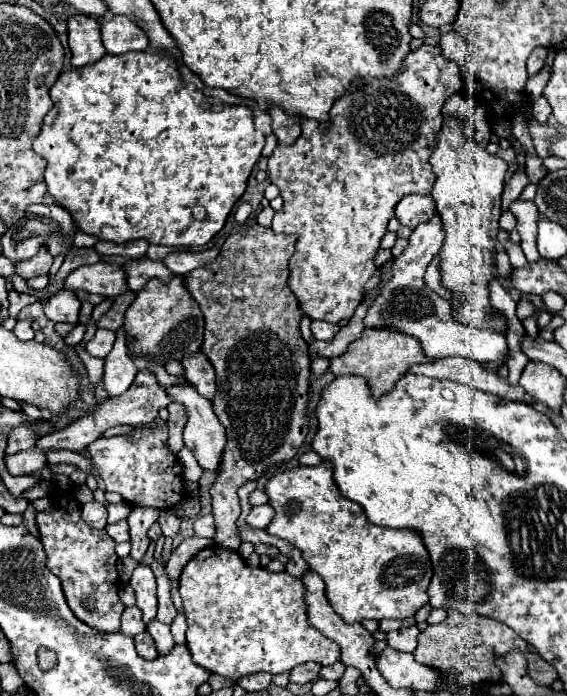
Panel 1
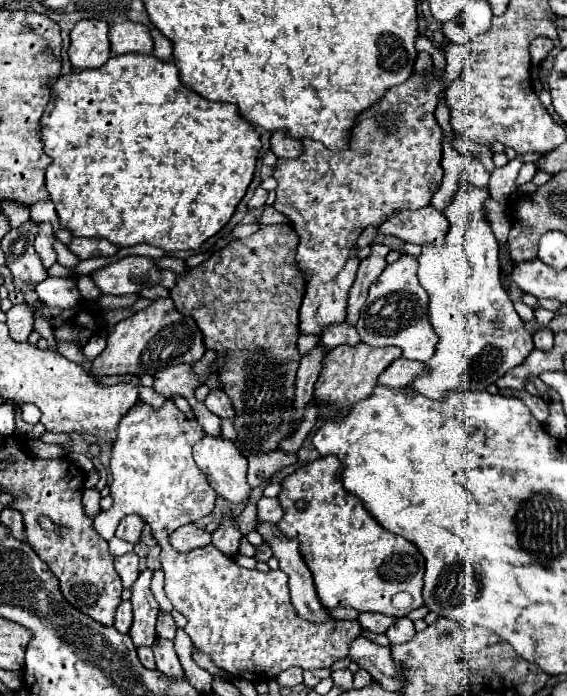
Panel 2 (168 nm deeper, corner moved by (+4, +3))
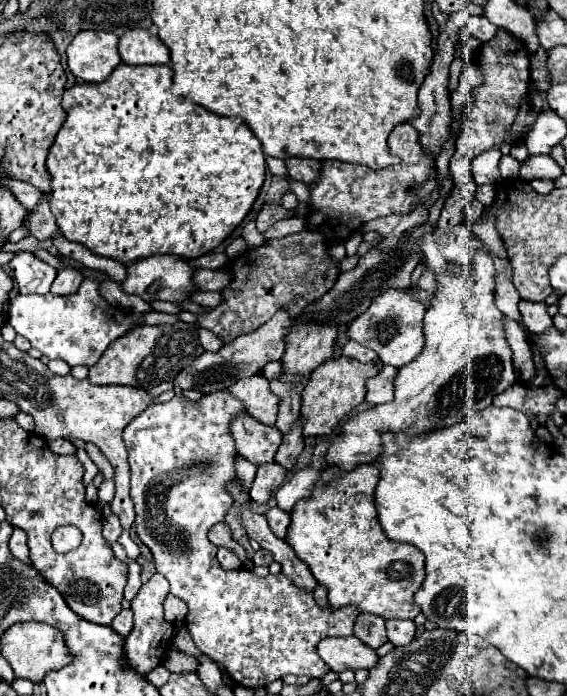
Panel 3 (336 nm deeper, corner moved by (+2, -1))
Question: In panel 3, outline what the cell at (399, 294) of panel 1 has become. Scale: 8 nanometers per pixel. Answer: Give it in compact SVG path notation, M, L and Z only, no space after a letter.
M386 290L370 304L370 308L362 316L348 324L346 336L348 340L374 350L384 364L400 368L414 360L424 348L422 320L424 306L414 300L412 290Z

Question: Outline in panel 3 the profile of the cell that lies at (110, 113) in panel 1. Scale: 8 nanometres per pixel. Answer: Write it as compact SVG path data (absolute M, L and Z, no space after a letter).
M144 28L128 30L120 38L120 46L118 46L118 36L112 34L112 32L82 30L70 42L70 46L66 50L66 56L68 56L70 72L76 78L84 80L84 82L76 84L74 88L66 90L63 94L62 106L66 108L68 120L60 128L60 132L56 136L56 142L52 144L48 160L46 160L46 168L48 168L50 176L52 176L50 210L52 210L54 218L56 218L58 232L66 240L80 242L88 250L92 250L94 254L118 260L122 264L132 264L132 262L136 262L140 258L148 258L152 254L176 254L180 258L192 260L192 258L204 256L204 254L212 252L216 246L220 246L234 232L234 228L246 218L246 214L252 210L252 204L256 202L256 198L260 194L260 188L264 184L266 160L264 160L262 146L260 146L258 138L250 132L250 128L246 128L246 124L242 120L238 120L238 118L218 116L218 114L214 114L214 112L210 112L210 110L206 110L206 108L202 108L202 106L198 106L198 104L194 104L194 102L190 102L186 98L174 96L172 94L172 76L174 76L174 72L172 72L170 66L126 66L126 64L168 64L170 62L170 52L168 52L166 44L152 30L144 30Z

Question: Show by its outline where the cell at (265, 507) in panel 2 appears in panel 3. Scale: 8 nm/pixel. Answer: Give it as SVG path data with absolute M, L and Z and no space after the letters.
M270 508L268 514L266 514L266 520L268 520L270 530L280 540L284 540L286 538L286 532L288 532L288 524L290 524L290 514L284 512L284 510L280 510L280 508Z

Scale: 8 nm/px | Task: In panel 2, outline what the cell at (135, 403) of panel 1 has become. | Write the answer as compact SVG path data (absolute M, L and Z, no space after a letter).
M178 364L172 368L164 368L164 372L158 372L154 376L154 384L152 388L162 394L166 400L172 400L174 396L182 396L188 400L188 404L194 404L194 390L196 386L200 386L202 380L192 374L188 364Z

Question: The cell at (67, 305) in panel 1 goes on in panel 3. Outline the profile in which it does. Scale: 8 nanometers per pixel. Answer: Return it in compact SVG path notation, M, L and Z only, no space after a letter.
M62 268L62 270L58 270L58 276L52 282L52 290L50 292L58 294L58 296L68 296L70 292L78 290L82 278L84 276L80 274L80 270L76 270L76 268Z

